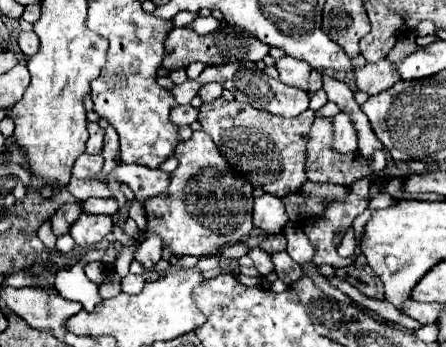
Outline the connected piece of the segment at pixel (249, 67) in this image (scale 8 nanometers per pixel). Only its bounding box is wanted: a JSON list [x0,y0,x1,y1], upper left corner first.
[168,62,310,118]

